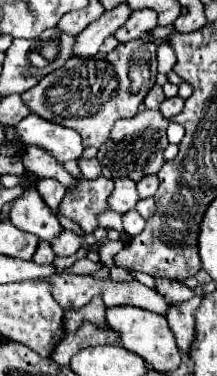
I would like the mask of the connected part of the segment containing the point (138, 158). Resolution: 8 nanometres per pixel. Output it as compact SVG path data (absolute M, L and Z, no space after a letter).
M143 111L137 113L131 119L121 119L113 125L109 139L99 147L99 163L111 171L113 177L129 177L133 181L139 181L143 175L155 175L159 173L161 165L165 163L163 151L167 147L167 129L169 121L163 119L159 111Z

